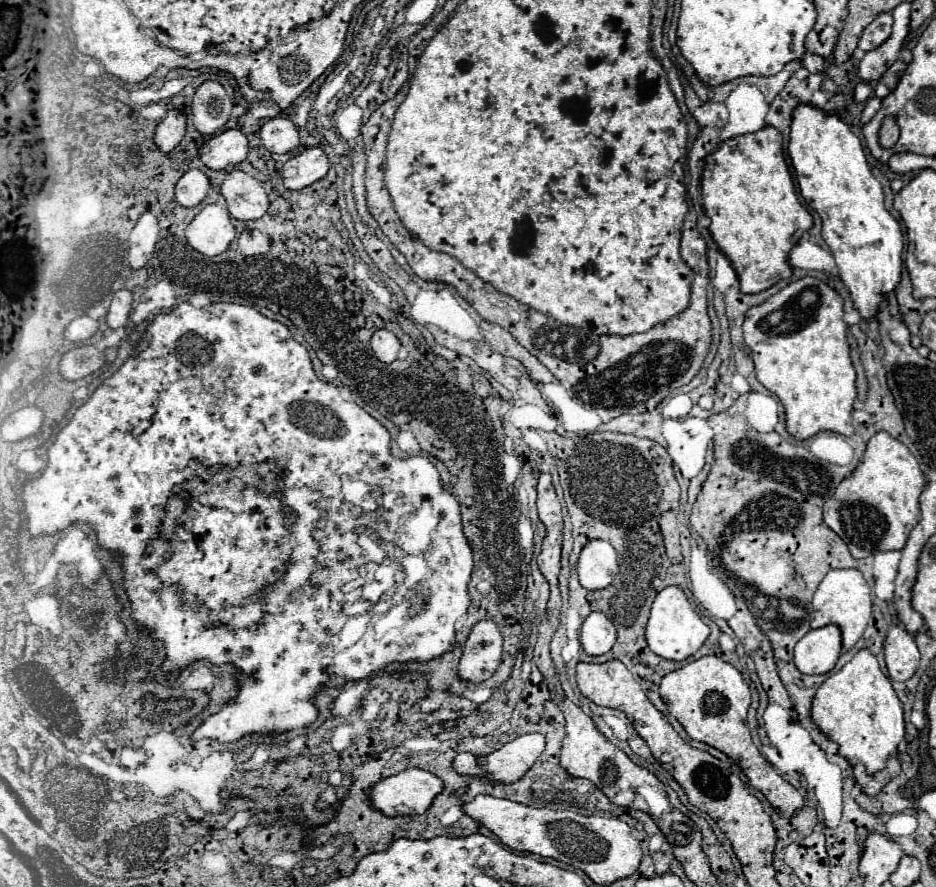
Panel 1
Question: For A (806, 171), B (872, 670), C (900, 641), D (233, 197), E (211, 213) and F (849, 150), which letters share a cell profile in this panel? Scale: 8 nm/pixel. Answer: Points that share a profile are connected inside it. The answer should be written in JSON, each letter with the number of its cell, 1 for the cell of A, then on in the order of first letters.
{"A":1,"B":2,"C":3,"D":4,"E":5,"F":1}

